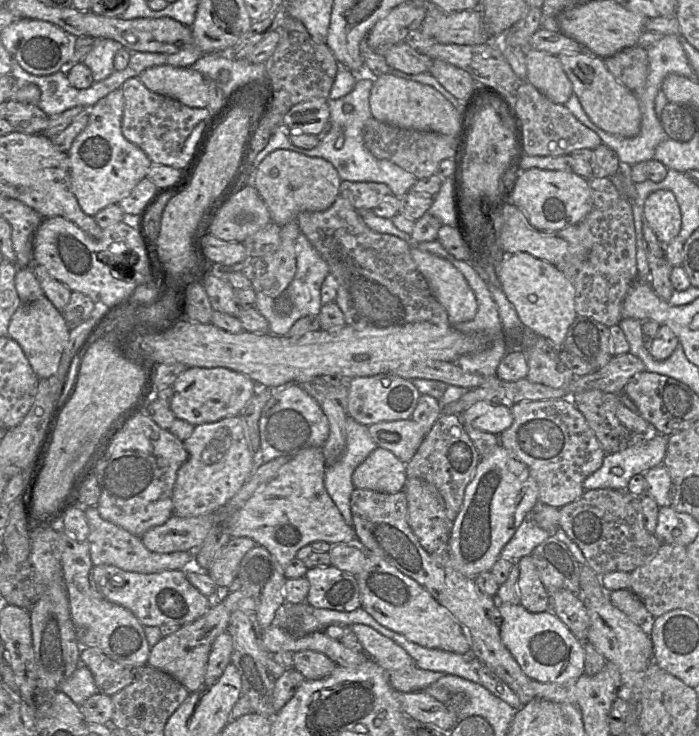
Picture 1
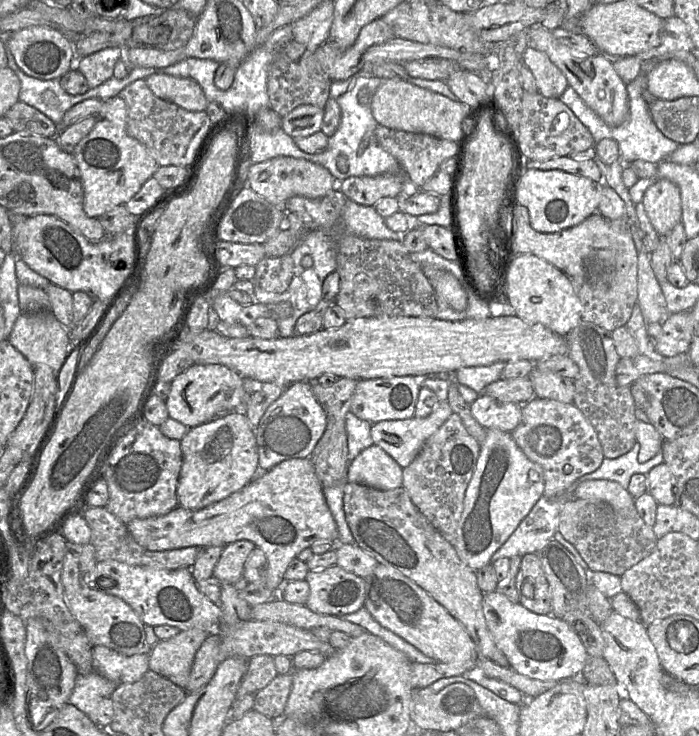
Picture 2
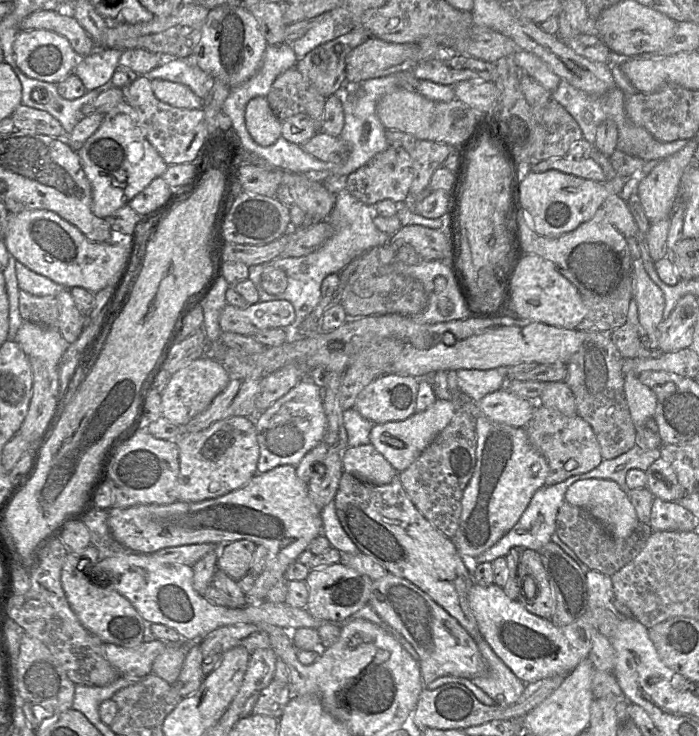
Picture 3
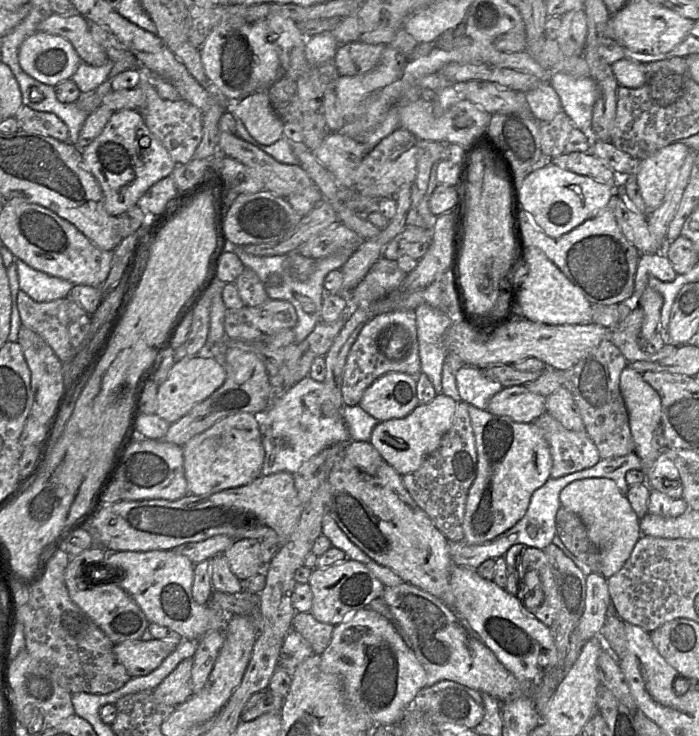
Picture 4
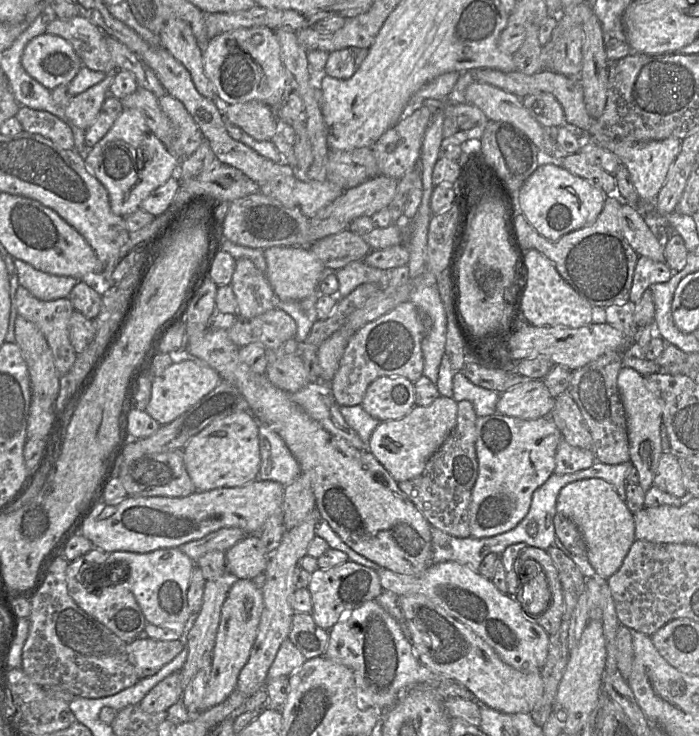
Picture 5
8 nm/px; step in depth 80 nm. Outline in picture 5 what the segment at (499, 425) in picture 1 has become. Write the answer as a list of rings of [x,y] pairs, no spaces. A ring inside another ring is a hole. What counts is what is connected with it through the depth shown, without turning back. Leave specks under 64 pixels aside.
[[[543,379],[525,380],[519,385],[500,394],[496,404],[496,412],[505,416],[525,420],[533,420],[550,415],[554,407],[555,398],[552,397]]]

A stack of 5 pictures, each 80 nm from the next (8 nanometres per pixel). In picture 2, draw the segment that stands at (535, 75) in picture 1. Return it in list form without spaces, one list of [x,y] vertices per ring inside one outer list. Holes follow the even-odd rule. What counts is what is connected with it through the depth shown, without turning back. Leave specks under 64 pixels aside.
[[[527,47],[522,55],[522,62],[531,71],[538,92],[544,97],[559,99],[569,86],[565,75],[545,53]]]

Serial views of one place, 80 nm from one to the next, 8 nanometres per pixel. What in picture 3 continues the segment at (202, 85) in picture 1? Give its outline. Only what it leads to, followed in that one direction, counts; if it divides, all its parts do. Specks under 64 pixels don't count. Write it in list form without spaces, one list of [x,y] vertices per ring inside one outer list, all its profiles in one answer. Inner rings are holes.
[[[153,79],[151,87],[157,99],[171,106],[185,109],[201,109],[203,106],[203,99],[184,84]]]

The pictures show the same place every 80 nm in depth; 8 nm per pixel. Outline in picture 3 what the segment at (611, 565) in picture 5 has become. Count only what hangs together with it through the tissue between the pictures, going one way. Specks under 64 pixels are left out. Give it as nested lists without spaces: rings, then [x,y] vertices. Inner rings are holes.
[[[590,478],[576,481],[566,490],[564,500],[588,511],[614,539],[626,539],[638,524],[636,511],[627,492],[610,479]]]

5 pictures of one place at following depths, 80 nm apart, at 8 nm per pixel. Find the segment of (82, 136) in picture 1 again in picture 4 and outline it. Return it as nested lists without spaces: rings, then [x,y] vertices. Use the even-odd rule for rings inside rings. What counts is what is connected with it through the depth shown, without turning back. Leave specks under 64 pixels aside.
[[[140,112],[113,113],[101,134],[82,150],[84,166],[99,182],[105,210],[119,216],[137,206],[137,201],[161,179],[170,176],[176,164],[161,142],[149,131]]]

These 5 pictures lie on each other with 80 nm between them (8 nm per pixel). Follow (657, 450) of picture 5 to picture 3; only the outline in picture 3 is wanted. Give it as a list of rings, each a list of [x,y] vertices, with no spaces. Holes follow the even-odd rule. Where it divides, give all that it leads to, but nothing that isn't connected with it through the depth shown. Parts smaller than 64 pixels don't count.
[[[625,375],[624,393],[636,430],[645,428],[647,420],[653,418],[656,410],[655,393],[642,384],[637,375]]]

